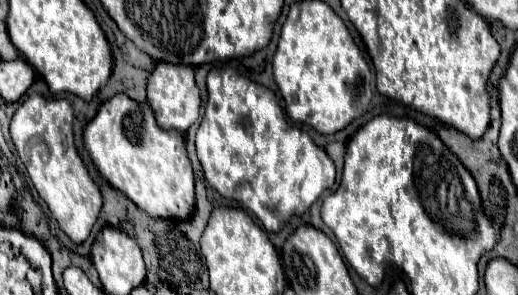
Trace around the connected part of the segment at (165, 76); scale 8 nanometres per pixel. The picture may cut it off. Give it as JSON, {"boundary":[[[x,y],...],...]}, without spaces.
{"boundary":[[[157,63],[147,85],[147,103],[151,105],[161,129],[177,129],[185,133],[199,119],[199,107],[201,107],[201,93],[195,83],[193,67]]]}

